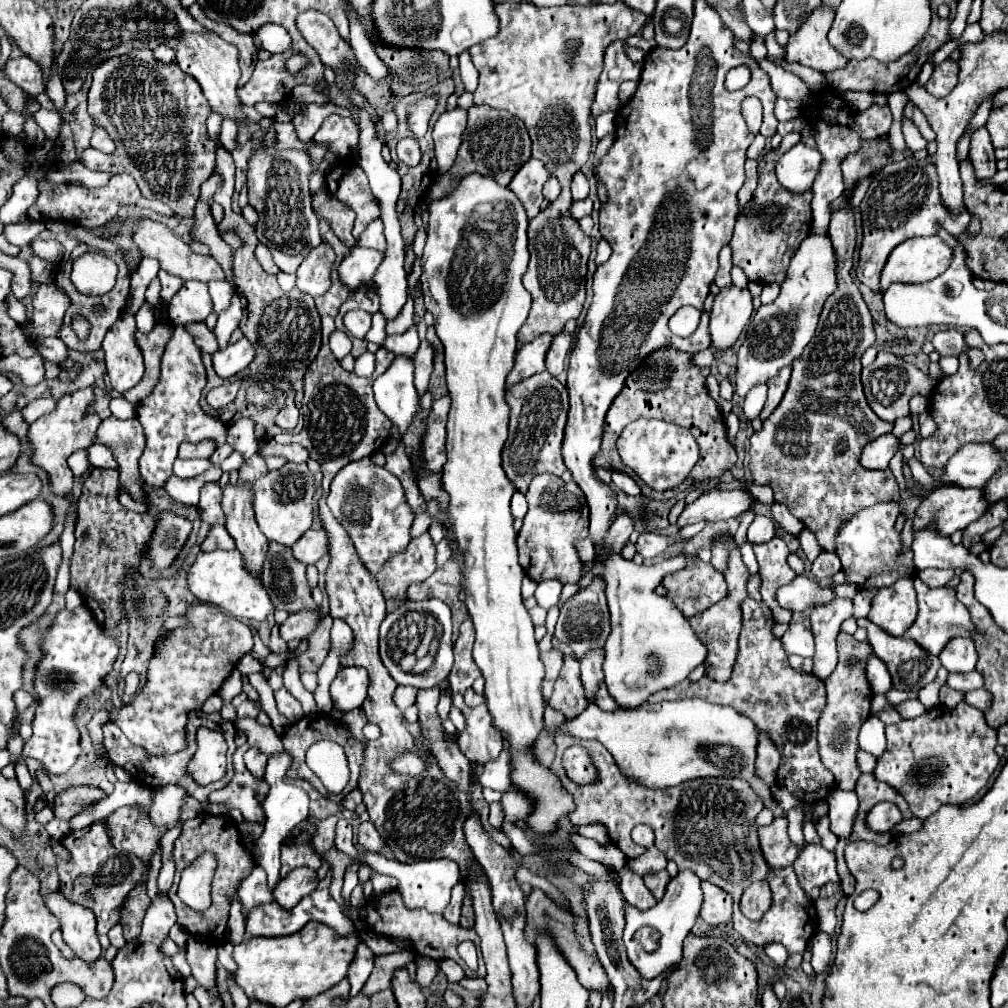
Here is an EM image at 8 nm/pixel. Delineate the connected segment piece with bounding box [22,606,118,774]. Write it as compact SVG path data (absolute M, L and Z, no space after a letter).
M78 606L72 612L66 608L58 612L54 626L44 632L42 650L44 658L38 666L34 688L34 696L38 698L38 708L32 722L34 734L24 744L22 756L40 760L42 768L50 774L64 774L70 770L70 766L74 766L82 750L80 732L74 724L74 712L84 696L102 686L106 674L116 662L118 646L114 638L106 636L102 628L98 628L94 616L86 612L86 606Z

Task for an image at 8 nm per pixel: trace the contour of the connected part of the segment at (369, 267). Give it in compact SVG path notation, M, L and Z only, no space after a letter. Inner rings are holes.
M356 246L338 266L340 280L348 284L350 290L356 290L364 286L364 282L370 282L378 264L382 262L382 252L374 248L360 248Z

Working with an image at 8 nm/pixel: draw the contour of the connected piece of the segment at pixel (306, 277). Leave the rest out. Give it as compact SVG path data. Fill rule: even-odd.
M322 242L298 268L298 282L296 286L304 292L310 294L312 298L318 298L326 294L332 286L332 264L336 260L336 254L330 244Z

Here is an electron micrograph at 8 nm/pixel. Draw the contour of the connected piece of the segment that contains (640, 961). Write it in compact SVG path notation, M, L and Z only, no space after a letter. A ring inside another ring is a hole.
M680 872L676 878L672 878L666 888L666 894L662 898L662 902L658 902L654 908L648 910L638 910L632 904L624 902L624 918L626 918L626 928L624 928L624 944L626 944L626 952L628 952L628 960L630 964L640 972L640 976L644 980L654 980L660 976L668 976L672 972L676 972L680 968L682 962L682 942L684 938L690 934L698 912L700 912L700 904L702 904L702 890L700 890L700 880L694 878L692 872ZM642 926L652 926L660 932L660 946L656 952L648 954L640 948L640 944L636 944L632 940L634 932Z

